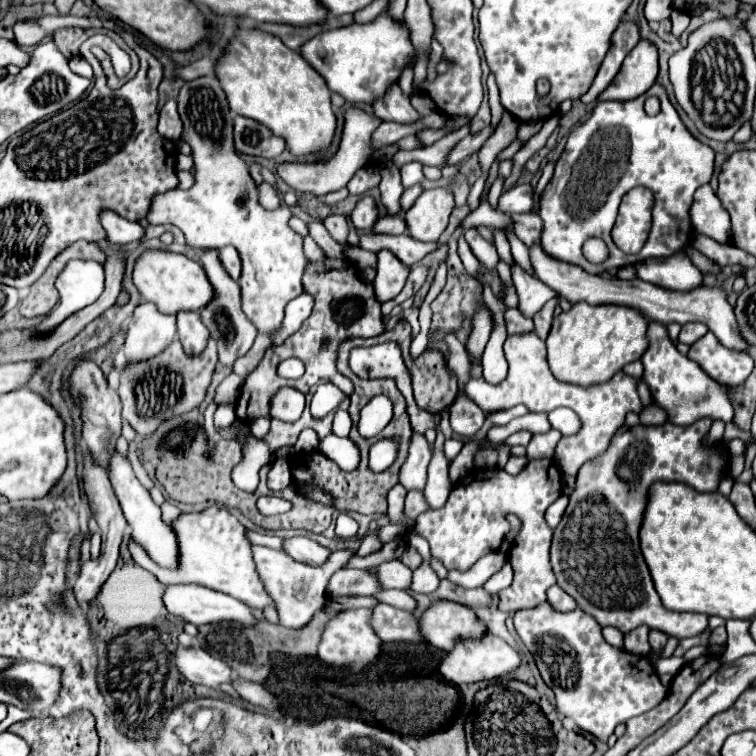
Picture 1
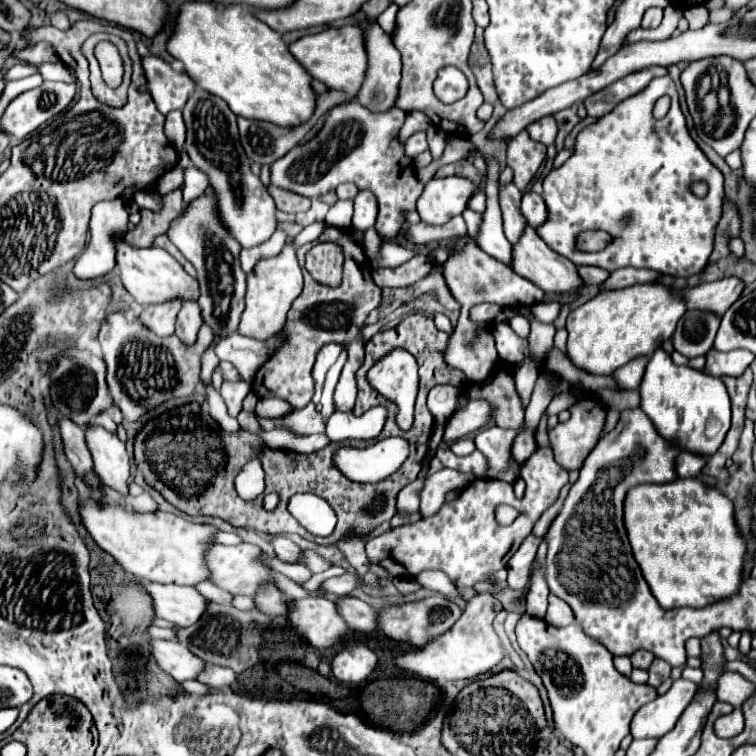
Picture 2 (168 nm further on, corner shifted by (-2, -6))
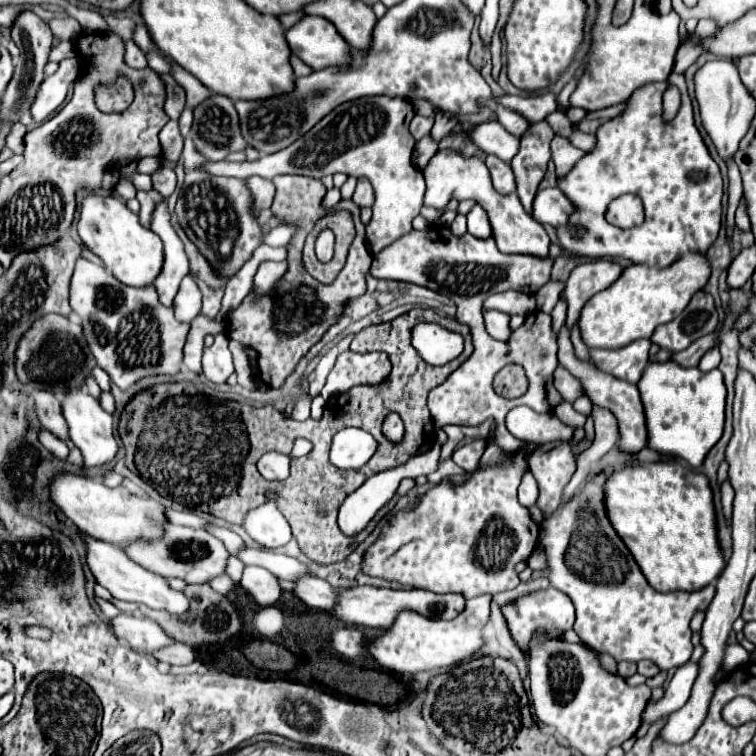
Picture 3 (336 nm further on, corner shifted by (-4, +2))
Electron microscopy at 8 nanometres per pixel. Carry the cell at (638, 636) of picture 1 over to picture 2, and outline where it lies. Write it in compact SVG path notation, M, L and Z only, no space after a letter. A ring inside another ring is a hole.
M638 650L630 656L632 660L632 668L640 668L640 670L648 670L650 662L654 660L654 654L650 654L648 650Z

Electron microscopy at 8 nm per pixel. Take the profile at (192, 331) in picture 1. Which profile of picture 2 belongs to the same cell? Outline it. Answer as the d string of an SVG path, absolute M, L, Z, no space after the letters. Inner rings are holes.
M186 300L176 318L176 336L182 342L194 342L200 326L202 326L202 316L200 316L198 302Z

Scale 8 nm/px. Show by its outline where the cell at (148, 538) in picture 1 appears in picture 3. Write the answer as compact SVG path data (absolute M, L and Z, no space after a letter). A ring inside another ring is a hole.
M70 390L66 400L62 402L62 414L70 426L70 440L80 448L86 468L104 466L116 458L118 442L114 438L112 416L102 410L102 406L86 390Z

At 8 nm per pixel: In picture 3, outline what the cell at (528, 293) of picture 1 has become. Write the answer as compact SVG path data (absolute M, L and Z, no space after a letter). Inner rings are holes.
M474 206L468 212L468 232L472 232L476 238L490 238L492 236L492 228L490 228L490 220L488 214L484 212L482 206Z

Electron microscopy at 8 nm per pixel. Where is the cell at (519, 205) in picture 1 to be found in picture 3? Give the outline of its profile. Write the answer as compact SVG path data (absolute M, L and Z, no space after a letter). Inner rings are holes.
M544 188L538 190L532 206L532 216L540 224L550 226L564 226L568 216L572 214L572 204L558 188Z

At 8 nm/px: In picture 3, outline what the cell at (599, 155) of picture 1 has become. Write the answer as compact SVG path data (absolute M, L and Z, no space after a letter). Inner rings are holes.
M676 72L670 74L668 82L654 82L654 84L642 86L640 90L634 90L632 98L628 98L626 102L626 108L612 120L606 120L596 130L596 146L584 158L580 158L580 162L576 162L576 166L568 174L564 174L564 178L558 178L558 188L574 206L574 212L570 214L570 224L576 224L576 226L582 224L586 228L586 234L580 240L574 240L570 236L570 230L564 226L556 228L560 246L568 252L588 256L588 258L622 258L634 264L666 268L690 252L706 254L706 250L716 242L718 232L722 228L722 196L724 196L722 174L718 164L708 154L708 148L698 128L694 126L692 102L686 92L684 76ZM666 84L676 84L682 94L680 110L668 122L662 118L662 92L666 90ZM692 170L704 172L708 174L708 178L702 182L690 182L688 172ZM622 194L636 194L642 198L644 210L646 210L644 224L622 230L606 222L604 212L608 204Z

